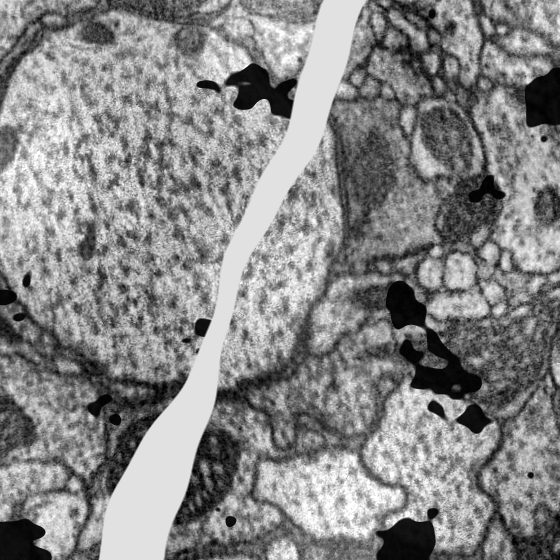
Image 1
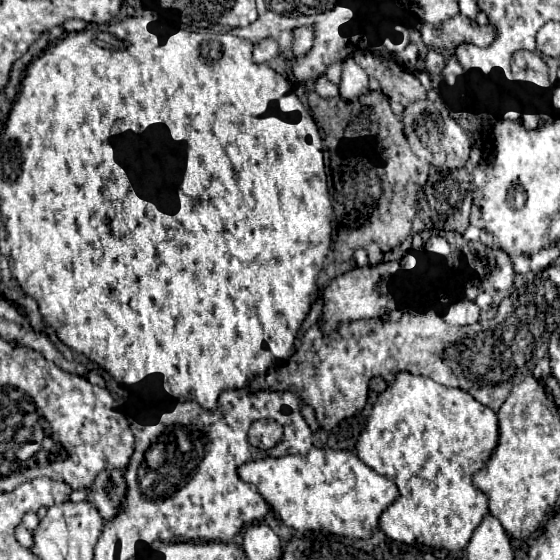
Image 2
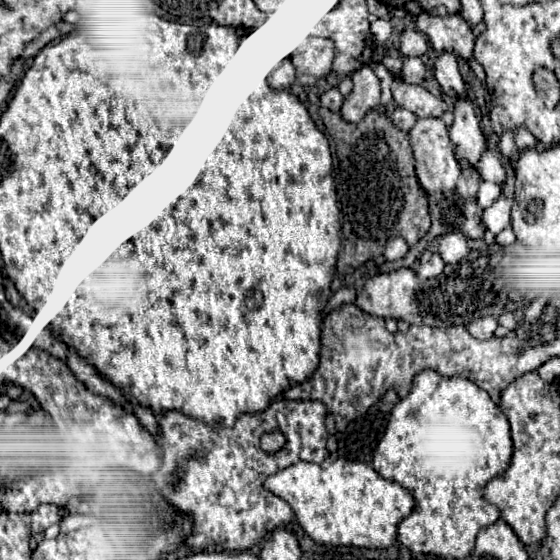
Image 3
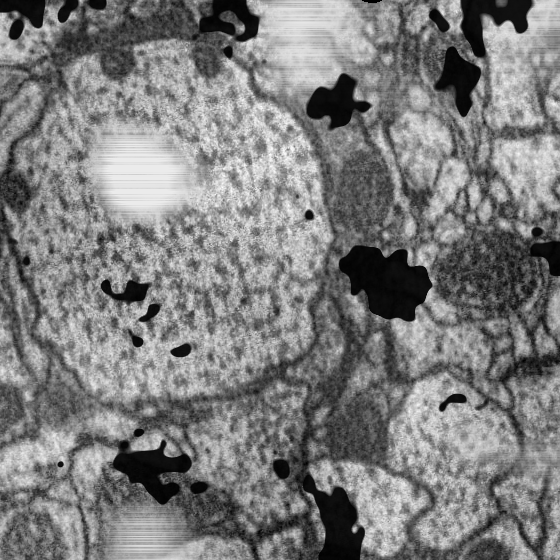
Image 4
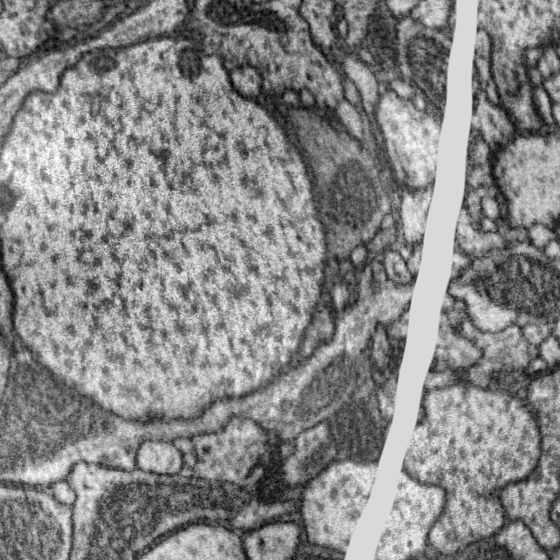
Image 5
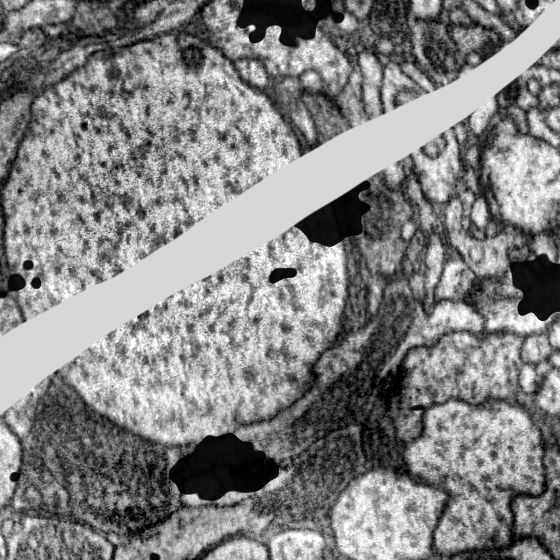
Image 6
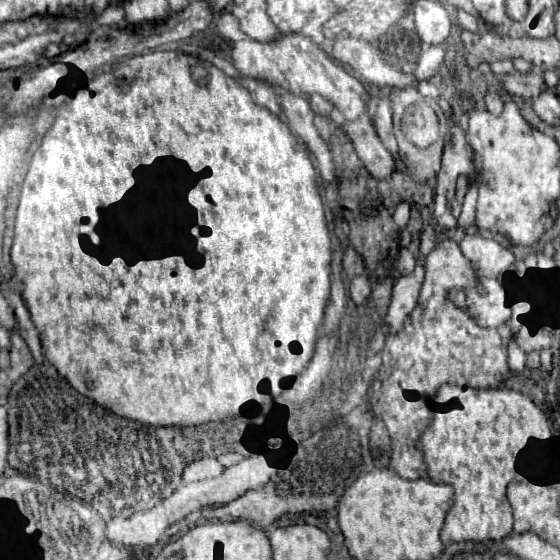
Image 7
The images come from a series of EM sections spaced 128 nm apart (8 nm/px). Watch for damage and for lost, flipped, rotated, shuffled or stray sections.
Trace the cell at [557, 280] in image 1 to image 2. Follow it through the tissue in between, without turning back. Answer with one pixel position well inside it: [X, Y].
[544, 259]

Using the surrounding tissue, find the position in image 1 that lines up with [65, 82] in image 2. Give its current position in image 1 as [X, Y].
[56, 79]

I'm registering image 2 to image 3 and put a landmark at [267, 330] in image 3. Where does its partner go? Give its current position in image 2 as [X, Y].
[254, 320]

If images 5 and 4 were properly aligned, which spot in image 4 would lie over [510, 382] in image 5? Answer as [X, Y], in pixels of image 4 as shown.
[489, 377]

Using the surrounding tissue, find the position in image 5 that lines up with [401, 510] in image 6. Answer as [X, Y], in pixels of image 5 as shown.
[408, 508]

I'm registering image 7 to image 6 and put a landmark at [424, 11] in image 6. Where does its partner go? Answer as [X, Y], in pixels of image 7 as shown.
[437, 31]

